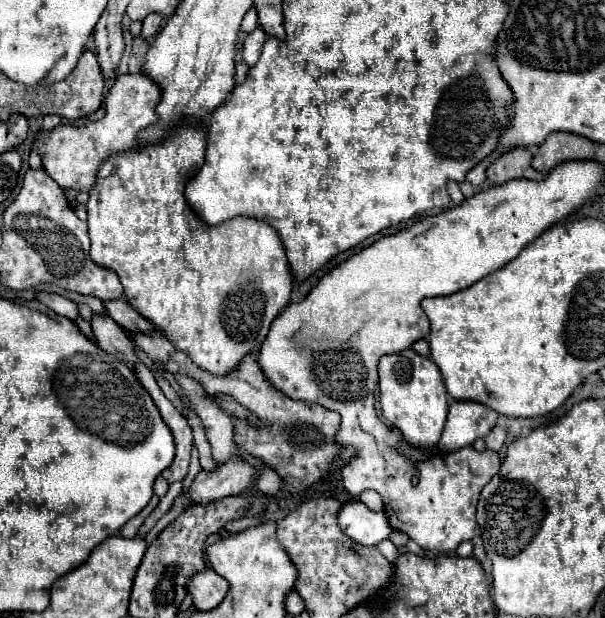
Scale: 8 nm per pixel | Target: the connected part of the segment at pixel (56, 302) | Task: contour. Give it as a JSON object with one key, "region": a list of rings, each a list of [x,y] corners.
{"region":[[[37,292],[35,296],[39,302],[43,302],[47,308],[51,308],[53,312],[69,318],[69,320],[75,320],[79,316],[77,312],[77,304],[71,302],[69,298],[65,296],[59,296],[59,294],[51,294],[51,292]]]}

